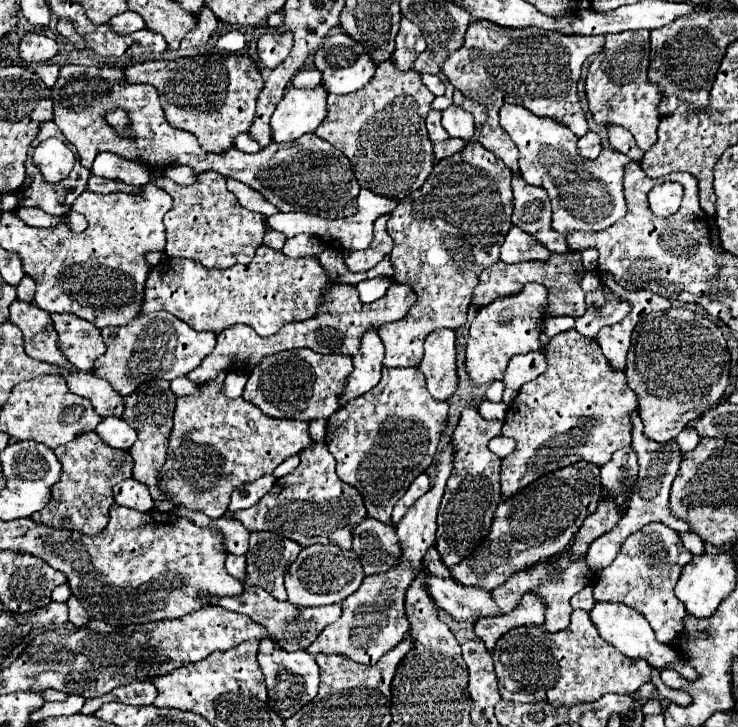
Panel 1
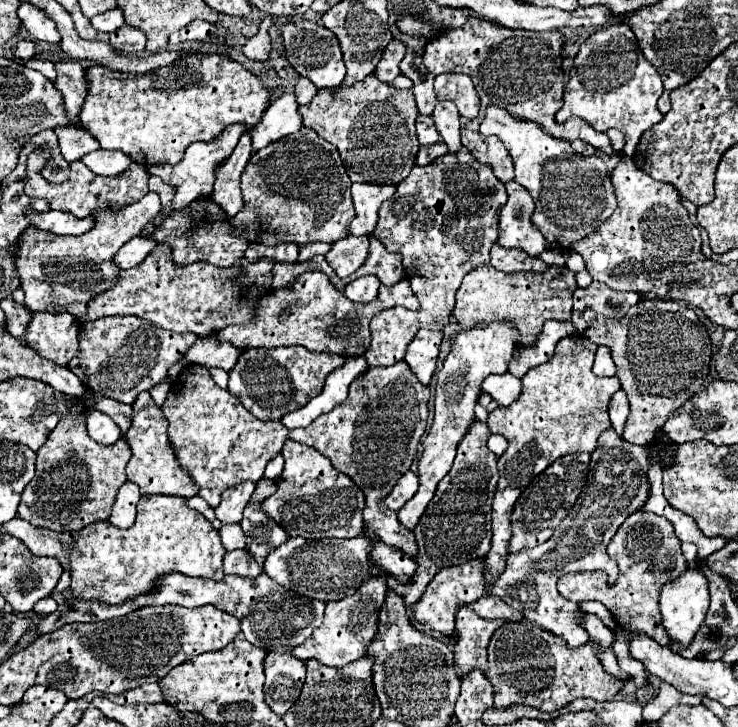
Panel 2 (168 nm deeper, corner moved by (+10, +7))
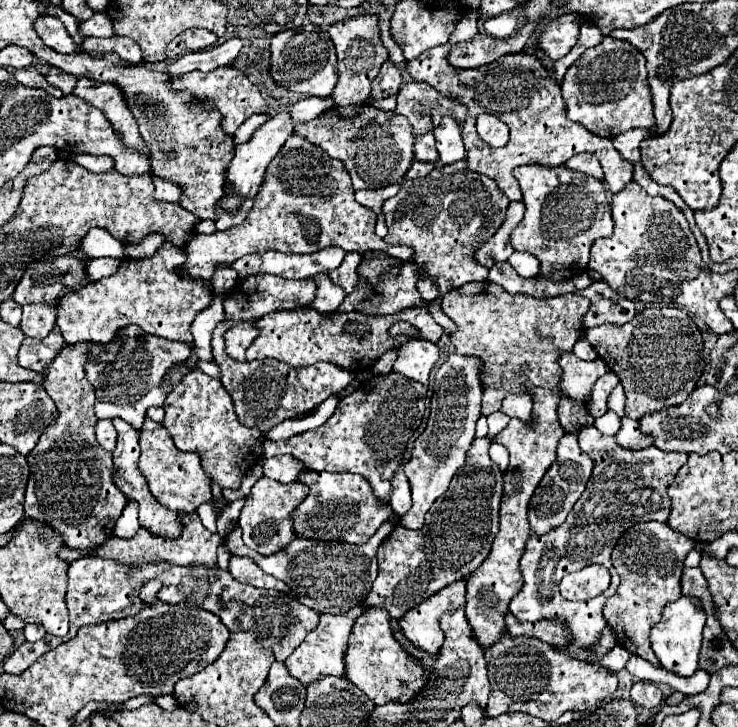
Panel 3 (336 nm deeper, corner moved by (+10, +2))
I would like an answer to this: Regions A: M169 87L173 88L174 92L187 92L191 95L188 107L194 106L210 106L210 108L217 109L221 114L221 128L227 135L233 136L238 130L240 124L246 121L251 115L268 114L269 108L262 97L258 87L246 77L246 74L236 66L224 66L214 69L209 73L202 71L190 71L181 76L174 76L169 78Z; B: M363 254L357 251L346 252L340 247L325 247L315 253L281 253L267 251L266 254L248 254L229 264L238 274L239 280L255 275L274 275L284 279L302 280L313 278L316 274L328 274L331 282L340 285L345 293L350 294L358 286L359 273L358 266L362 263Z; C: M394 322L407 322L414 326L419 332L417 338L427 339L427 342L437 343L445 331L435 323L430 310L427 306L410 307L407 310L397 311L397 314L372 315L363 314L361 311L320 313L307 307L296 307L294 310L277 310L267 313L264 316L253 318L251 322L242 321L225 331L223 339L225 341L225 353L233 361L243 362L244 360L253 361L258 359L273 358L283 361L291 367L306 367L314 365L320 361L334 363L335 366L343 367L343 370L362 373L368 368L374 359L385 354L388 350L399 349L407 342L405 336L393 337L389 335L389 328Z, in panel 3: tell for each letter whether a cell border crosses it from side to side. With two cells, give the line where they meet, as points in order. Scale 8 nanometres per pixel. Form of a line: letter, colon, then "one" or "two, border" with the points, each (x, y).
A: one
B: two, border (346, 252), (341, 263), (328, 273)
C: two, border (251, 321), (257, 330), (257, 335), (245, 349), (245, 359)

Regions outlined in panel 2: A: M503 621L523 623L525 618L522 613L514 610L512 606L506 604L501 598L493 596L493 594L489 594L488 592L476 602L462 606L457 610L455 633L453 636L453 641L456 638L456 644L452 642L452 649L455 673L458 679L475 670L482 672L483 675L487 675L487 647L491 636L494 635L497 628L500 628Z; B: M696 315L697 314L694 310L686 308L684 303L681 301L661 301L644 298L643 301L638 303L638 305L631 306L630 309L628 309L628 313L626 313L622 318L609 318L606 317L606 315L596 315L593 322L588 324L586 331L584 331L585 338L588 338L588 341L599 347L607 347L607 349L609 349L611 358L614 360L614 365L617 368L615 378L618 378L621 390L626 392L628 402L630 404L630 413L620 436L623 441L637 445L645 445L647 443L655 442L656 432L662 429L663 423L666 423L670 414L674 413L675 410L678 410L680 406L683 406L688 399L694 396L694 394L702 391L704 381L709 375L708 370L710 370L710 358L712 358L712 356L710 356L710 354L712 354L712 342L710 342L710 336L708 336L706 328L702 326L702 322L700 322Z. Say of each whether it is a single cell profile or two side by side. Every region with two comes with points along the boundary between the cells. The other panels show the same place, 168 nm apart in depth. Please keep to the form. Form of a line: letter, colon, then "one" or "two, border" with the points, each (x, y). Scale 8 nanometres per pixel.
A: two, border (469, 604), (481, 617), (502, 621)
B: one

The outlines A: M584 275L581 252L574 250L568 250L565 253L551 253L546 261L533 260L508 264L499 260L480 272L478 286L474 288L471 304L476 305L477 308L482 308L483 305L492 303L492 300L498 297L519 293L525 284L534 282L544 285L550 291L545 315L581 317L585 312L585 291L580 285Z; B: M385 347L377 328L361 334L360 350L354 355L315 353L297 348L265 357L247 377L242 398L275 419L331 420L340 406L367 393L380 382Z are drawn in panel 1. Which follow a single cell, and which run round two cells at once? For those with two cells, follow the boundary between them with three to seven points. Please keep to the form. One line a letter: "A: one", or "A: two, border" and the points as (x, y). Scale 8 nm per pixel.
A: one
B: two, border (353, 358), (352, 369), (339, 397), (341, 405)

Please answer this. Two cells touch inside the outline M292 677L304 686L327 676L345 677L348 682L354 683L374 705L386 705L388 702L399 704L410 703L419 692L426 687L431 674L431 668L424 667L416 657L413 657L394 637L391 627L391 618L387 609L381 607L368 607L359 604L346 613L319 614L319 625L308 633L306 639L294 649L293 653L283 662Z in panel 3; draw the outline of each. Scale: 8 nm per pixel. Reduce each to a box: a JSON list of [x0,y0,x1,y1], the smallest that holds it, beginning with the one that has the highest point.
[[283,604,365,686],[346,606,431,705]]

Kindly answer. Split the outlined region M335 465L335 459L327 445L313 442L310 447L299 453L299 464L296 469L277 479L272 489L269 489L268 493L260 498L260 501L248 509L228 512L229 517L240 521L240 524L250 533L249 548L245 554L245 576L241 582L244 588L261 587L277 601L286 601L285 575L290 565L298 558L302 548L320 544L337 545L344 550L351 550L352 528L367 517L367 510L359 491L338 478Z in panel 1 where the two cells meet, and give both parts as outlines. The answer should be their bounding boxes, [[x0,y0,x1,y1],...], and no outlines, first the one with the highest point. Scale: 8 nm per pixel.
[[228,443,367,550],[241,533,302,601]]

